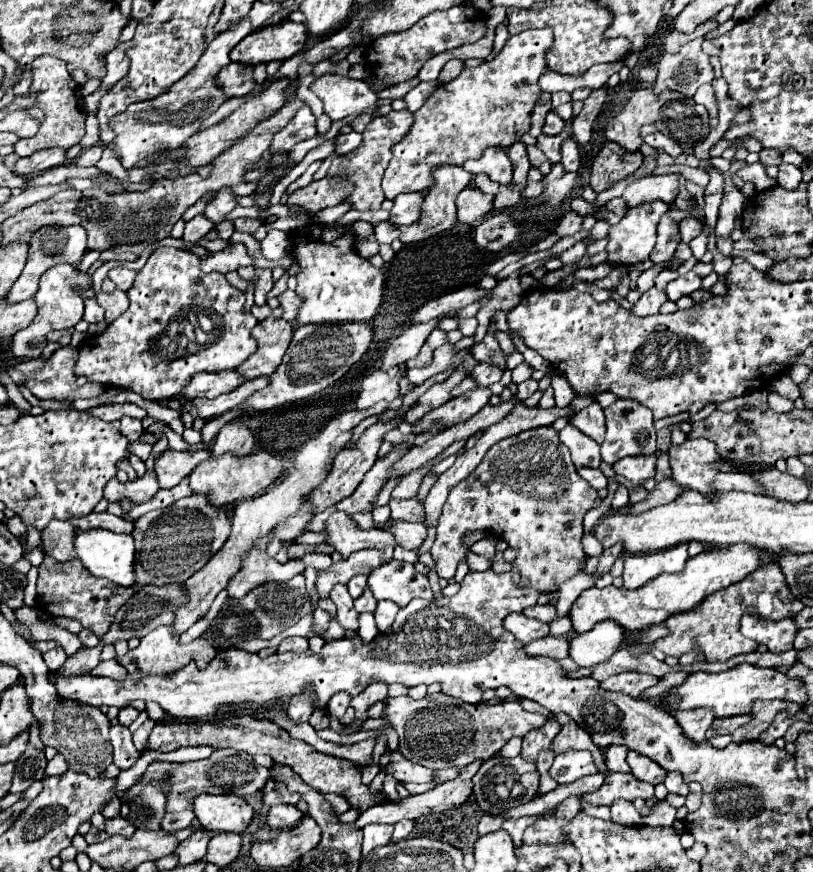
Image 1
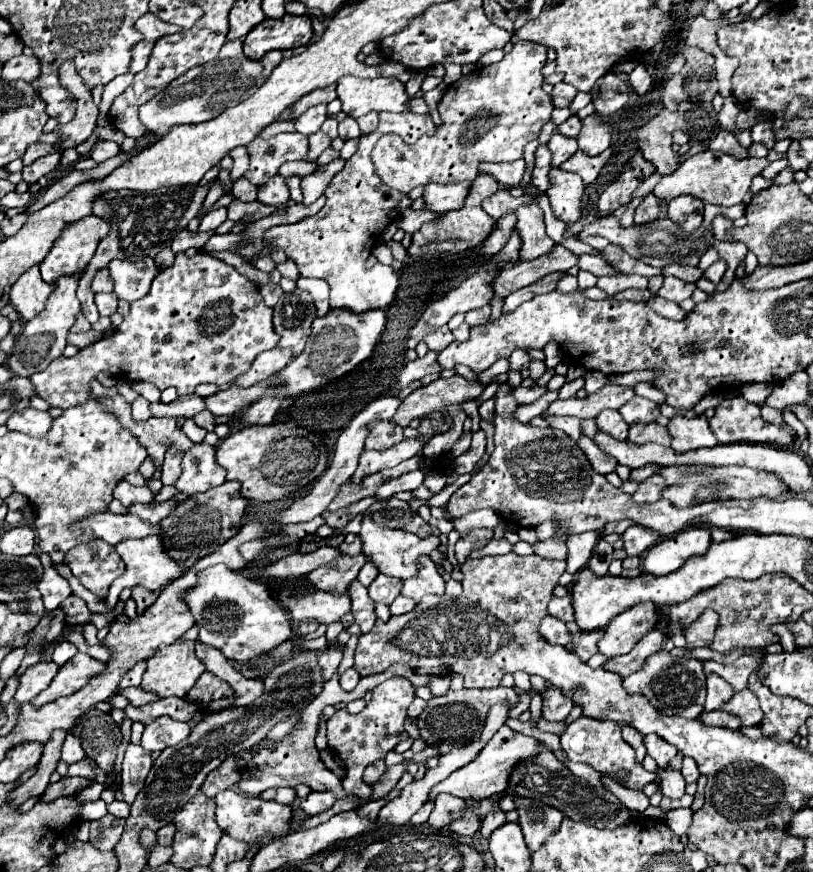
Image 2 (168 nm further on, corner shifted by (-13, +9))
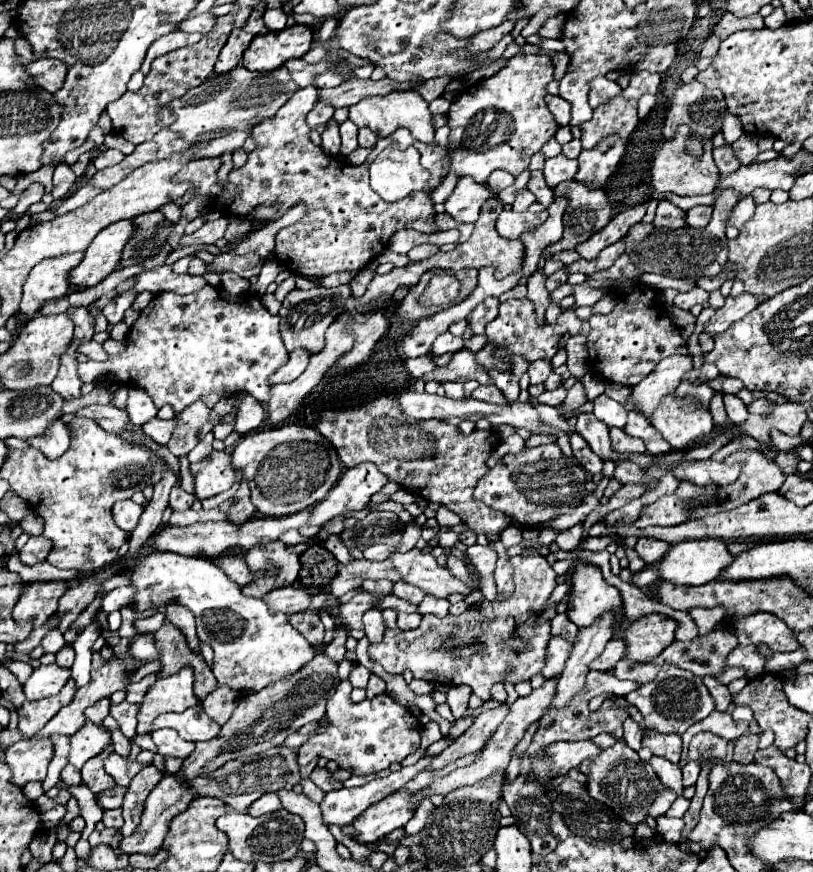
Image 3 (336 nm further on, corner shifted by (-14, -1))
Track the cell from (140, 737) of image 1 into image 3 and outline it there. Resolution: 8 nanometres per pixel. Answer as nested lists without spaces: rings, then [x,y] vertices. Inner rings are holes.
[[[158,729],[152,733],[152,741],[158,747],[160,755],[170,755],[170,757],[180,757],[184,759],[194,751],[194,743],[184,741],[174,729]]]

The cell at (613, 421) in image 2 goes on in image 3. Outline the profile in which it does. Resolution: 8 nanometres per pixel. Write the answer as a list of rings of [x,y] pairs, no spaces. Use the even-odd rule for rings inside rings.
[[[612,427],[612,429],[610,429],[610,439],[612,439],[612,443],[614,443],[614,451],[630,451],[630,453],[642,453],[642,451],[646,451],[642,439],[630,437],[630,435],[626,435],[622,429]]]

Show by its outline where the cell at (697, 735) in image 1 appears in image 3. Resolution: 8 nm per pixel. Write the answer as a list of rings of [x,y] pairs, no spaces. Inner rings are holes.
[[[706,677],[704,683],[706,683],[706,687],[708,687],[708,691],[710,691],[710,695],[712,695],[714,703],[716,703],[716,709],[718,711],[726,711],[728,705],[732,703],[732,695],[730,695],[728,687],[720,685],[714,677]]]

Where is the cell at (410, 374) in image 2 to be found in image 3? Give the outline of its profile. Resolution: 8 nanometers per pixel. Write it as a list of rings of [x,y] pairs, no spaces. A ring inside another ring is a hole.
[[[462,349],[458,353],[454,353],[448,361],[448,365],[442,365],[442,367],[436,367],[434,371],[422,375],[420,379],[424,381],[438,381],[438,383],[444,383],[444,381],[460,381],[460,383],[466,383],[470,379],[476,379],[480,383],[488,381],[490,377],[484,373],[484,371],[478,371],[478,365],[474,363],[474,353],[468,351],[468,349]]]

